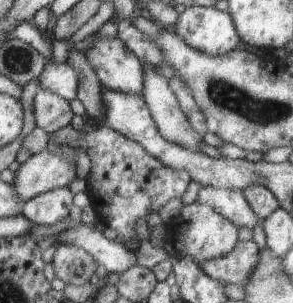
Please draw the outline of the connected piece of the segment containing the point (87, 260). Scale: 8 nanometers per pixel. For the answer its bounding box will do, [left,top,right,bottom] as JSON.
[52,245,99,286]

